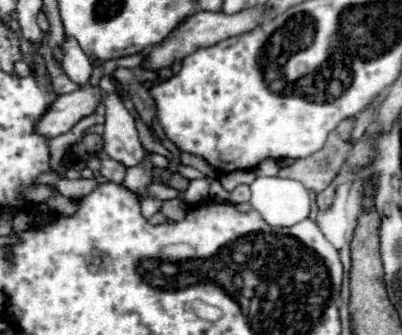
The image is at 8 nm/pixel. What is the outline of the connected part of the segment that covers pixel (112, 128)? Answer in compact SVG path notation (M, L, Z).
M105 76L99 82L99 86L107 92L107 98L105 98L107 120L105 120L105 132L103 132L105 154L125 164L127 168L133 164L139 164L139 160L143 160L143 146L139 142L133 116L123 106L117 94L117 86L109 76Z

